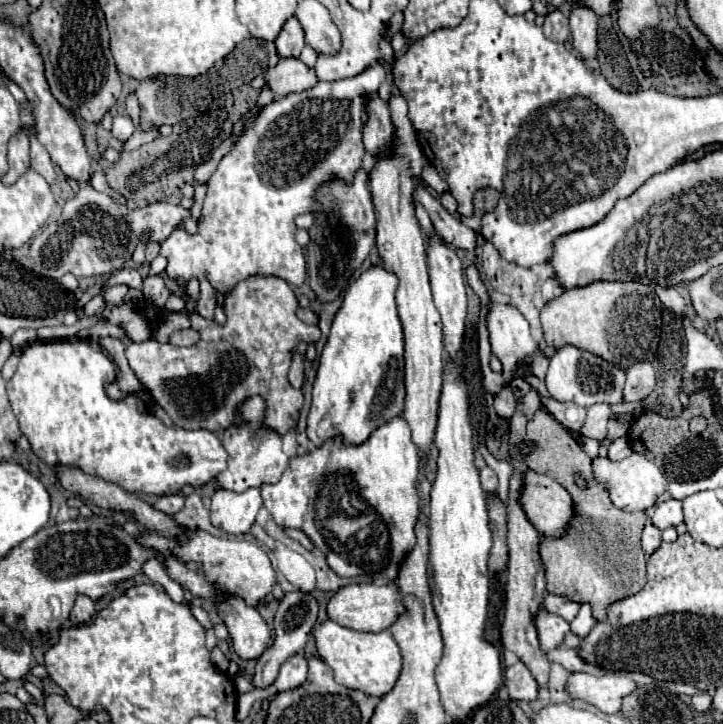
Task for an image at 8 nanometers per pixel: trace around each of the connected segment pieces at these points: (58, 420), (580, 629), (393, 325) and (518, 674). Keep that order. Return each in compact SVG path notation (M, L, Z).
M57 341L57 343L33 343L29 345L23 355L19 357L19 365L17 365L17 371L15 375L9 379L7 383L7 393L9 393L9 401L11 401L11 407L15 409L15 417L19 421L19 427L21 427L21 433L27 435L29 443L31 443L31 451L41 459L45 461L47 465L55 465L57 461L63 463L63 465L77 465L81 467L85 473L91 473L91 475L97 475L97 477L103 477L105 481L111 481L111 483L117 483L119 487L123 487L125 491L129 493L147 493L147 495L167 495L167 493L179 493L185 485L191 485L191 487L203 487L205 483L213 481L221 471L225 471L227 467L227 451L225 447L221 445L221 441L217 439L217 435L213 435L211 431L205 431L205 429L199 429L199 431L185 431L181 427L165 427L159 419L155 419L155 415L146 411L143 412L143 405L140 403L137 406L137 401L140 398L137 393L131 393L119 401L113 401L109 399L109 395L105 393L105 387L115 381L115 365L113 361L105 355L105 351L101 347L91 347L89 341Z
M583 603L579 615L571 621L571 631L573 631L577 637L585 637L585 635L589 633L589 629L593 627L593 623L595 623L593 611L591 611L589 603Z
M381 265L363 271L347 289L333 317L331 333L319 357L319 369L313 381L307 437L315 447L335 437L345 439L349 445L361 445L381 423L403 415L403 329L395 307L395 289L397 277Z
M521 661L507 667L505 685L509 689L511 699L515 699L515 701L535 701L539 697L537 681L533 679L531 671Z

